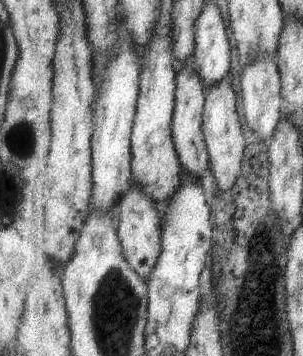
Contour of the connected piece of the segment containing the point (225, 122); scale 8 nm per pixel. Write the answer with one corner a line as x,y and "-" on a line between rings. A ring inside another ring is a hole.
228,78
222,79
205,93
205,112
203,115
203,131
205,132
205,141
209,150
209,161
211,170
214,170
214,176
220,184
222,190
230,190
236,180
242,174
242,158
246,146
246,138
242,132
242,124
238,118
238,104
236,104
236,94
228,82

